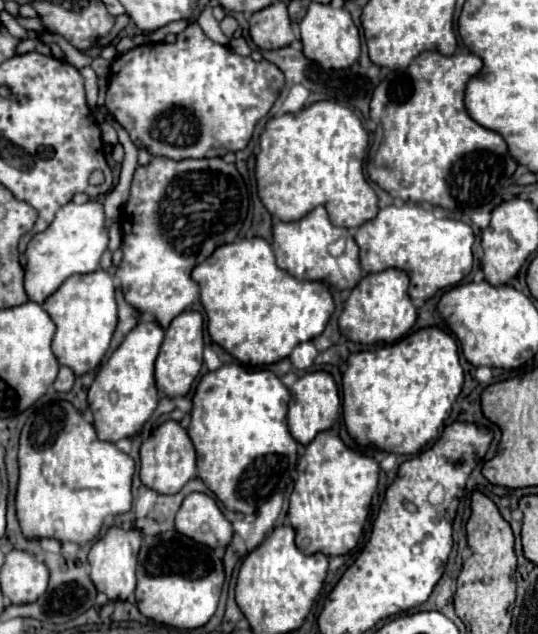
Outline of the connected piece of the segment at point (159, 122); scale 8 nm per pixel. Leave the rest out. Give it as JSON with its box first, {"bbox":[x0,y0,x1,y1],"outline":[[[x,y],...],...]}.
{"bbox":[106,22,284,160],"outline":[[[198,22],[178,34],[174,44],[148,42],[120,54],[112,62],[106,108],[126,128],[136,148],[146,148],[152,156],[170,160],[216,158],[226,152],[244,150],[254,134],[256,122],[266,116],[284,88],[284,74],[268,60],[252,60],[236,54],[230,46],[210,40]]]}

